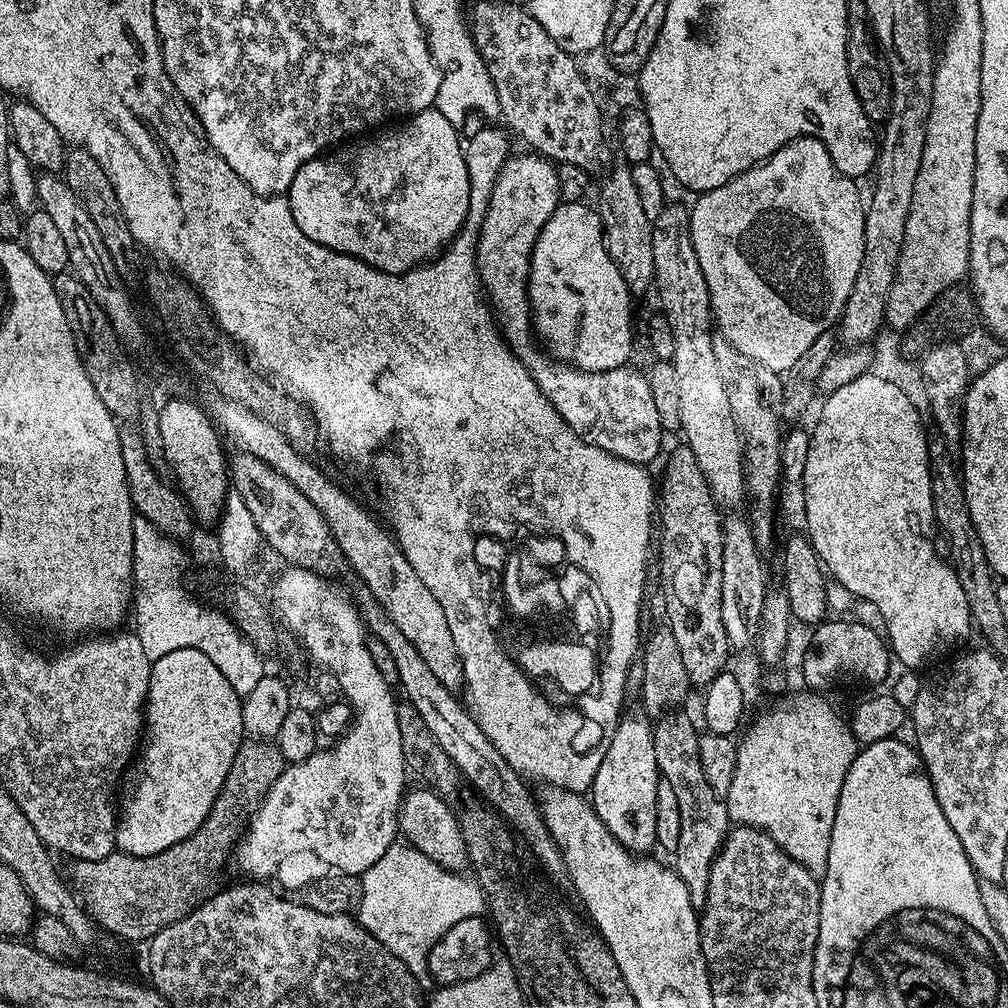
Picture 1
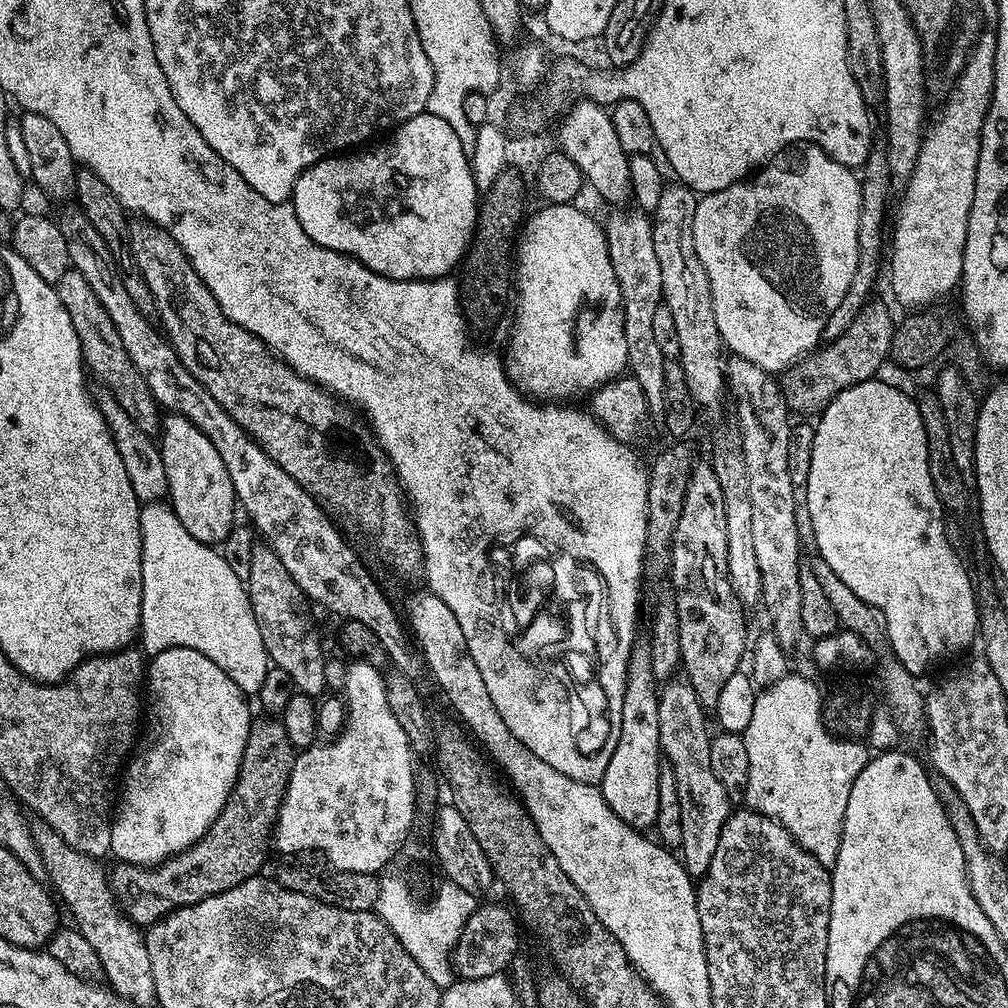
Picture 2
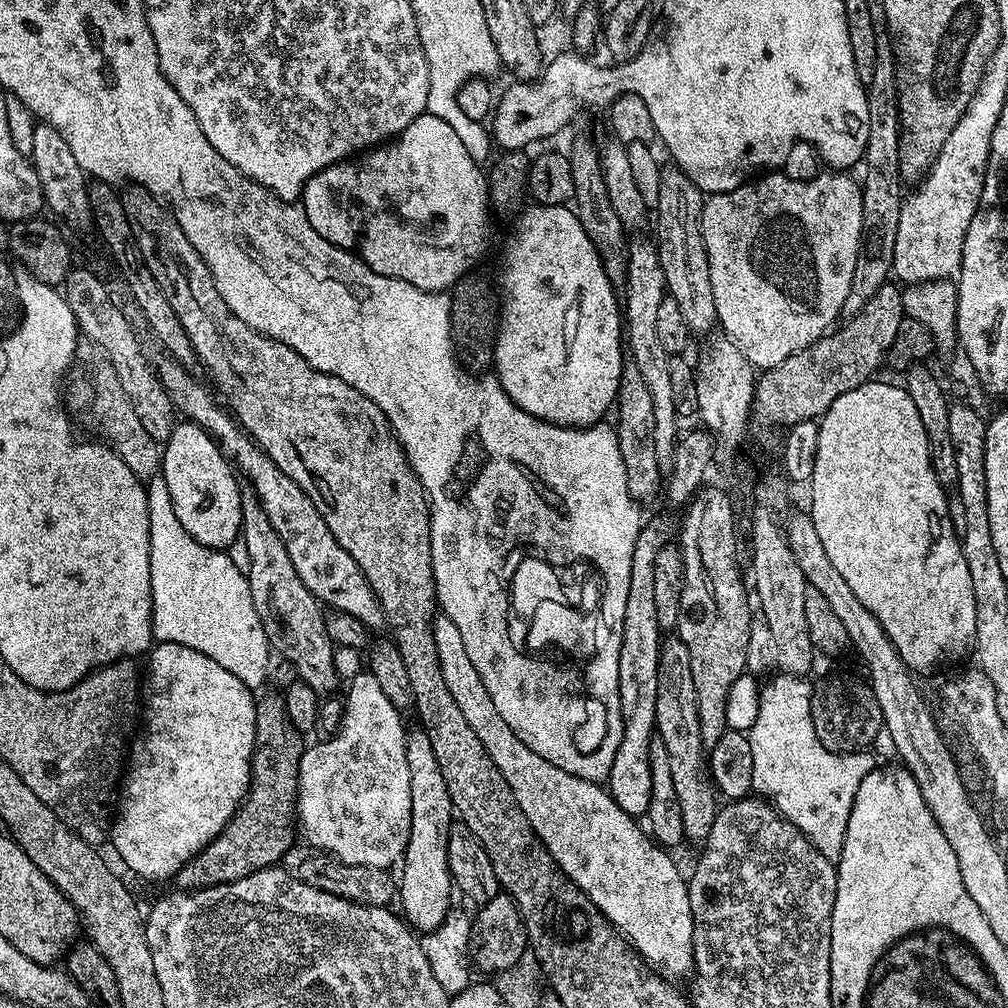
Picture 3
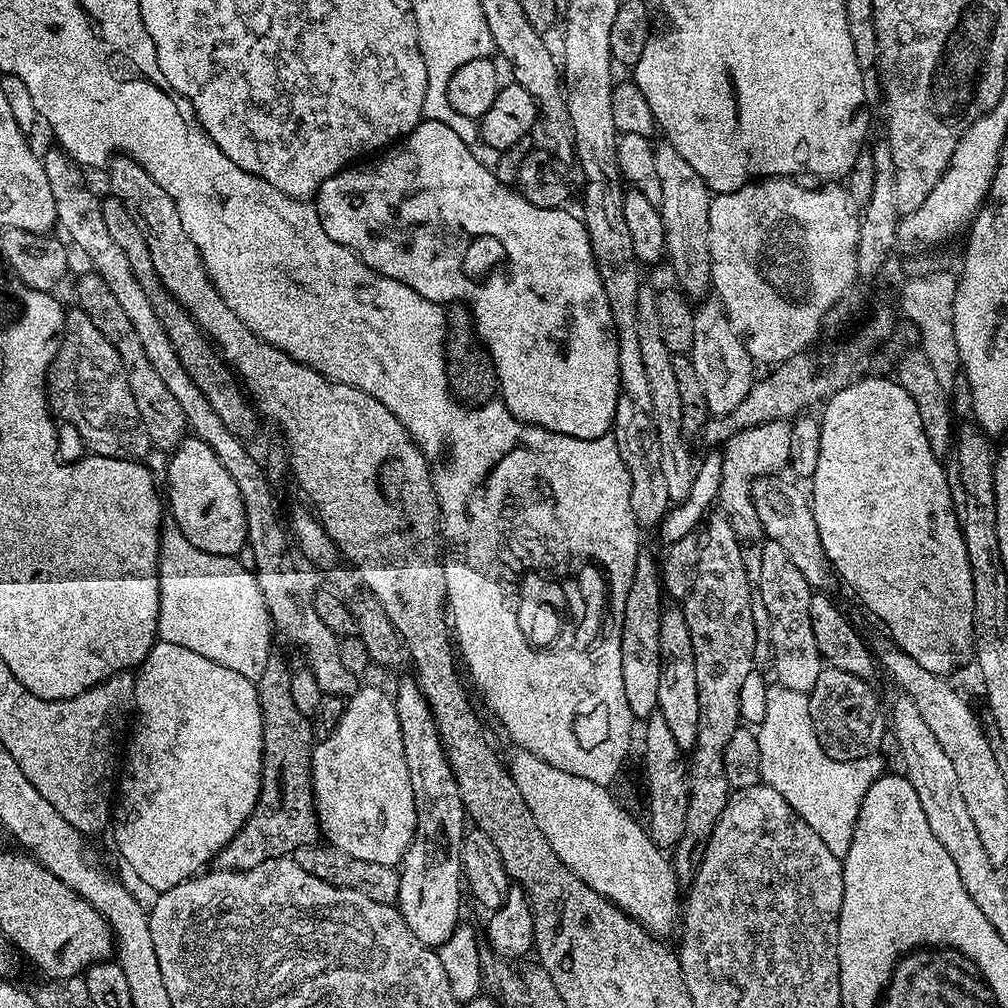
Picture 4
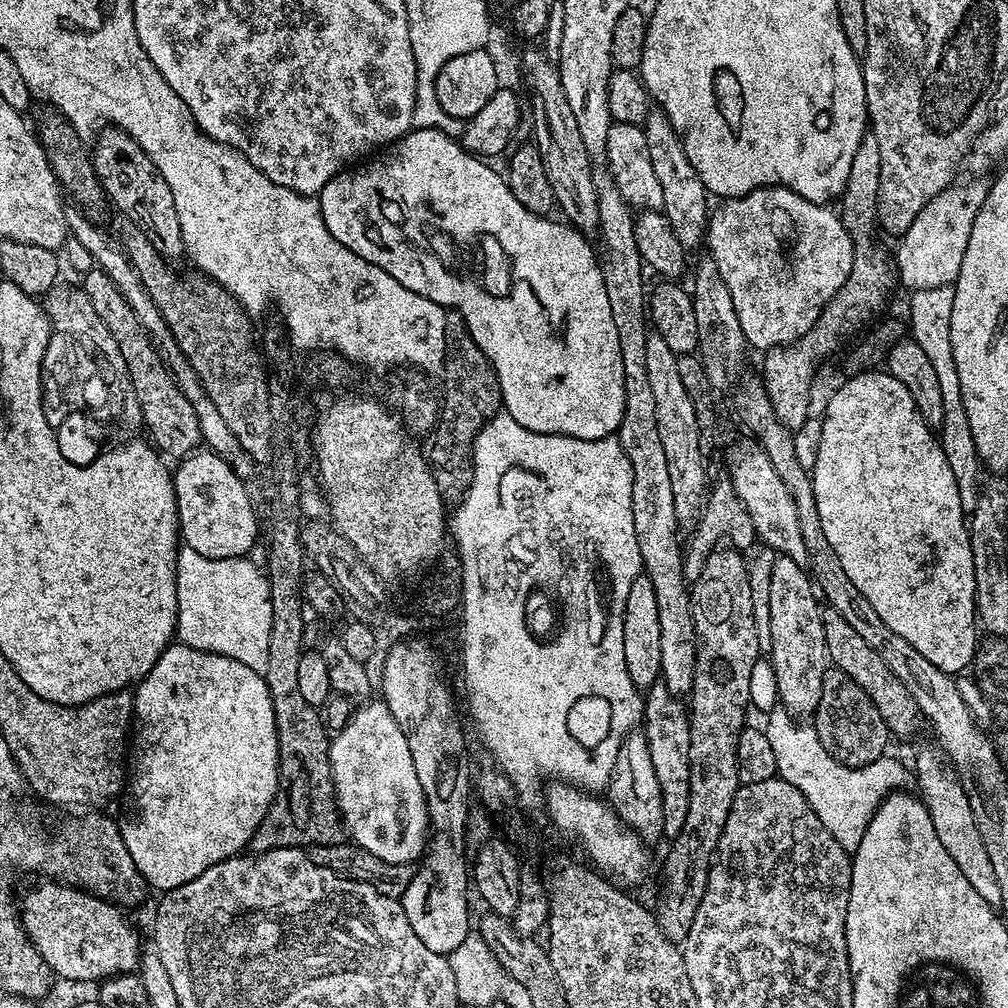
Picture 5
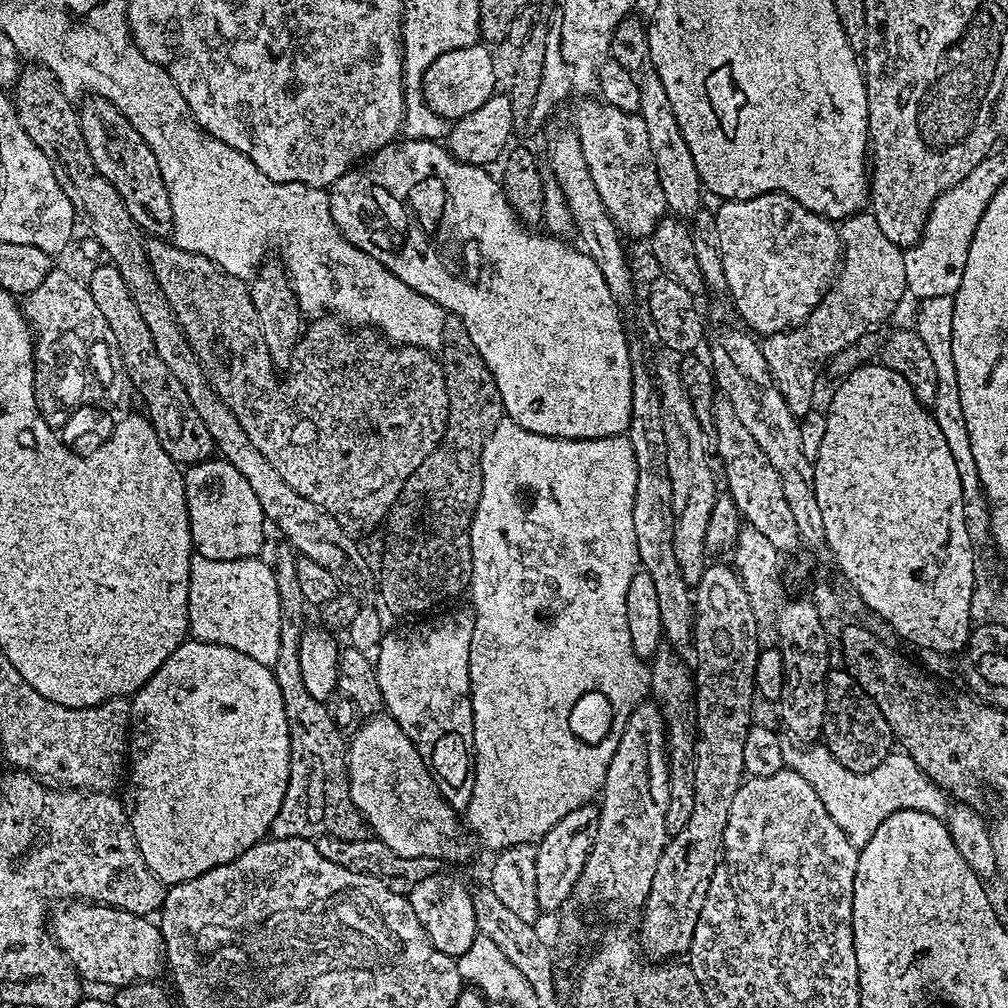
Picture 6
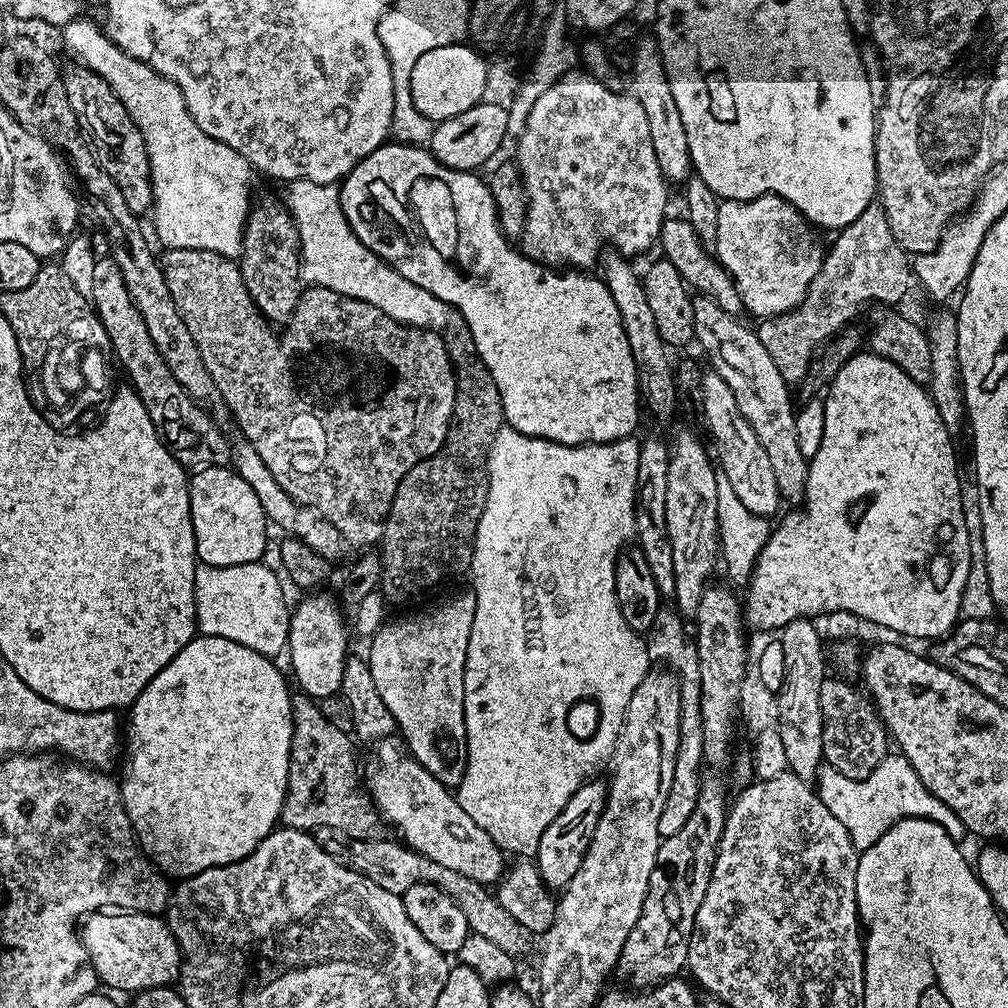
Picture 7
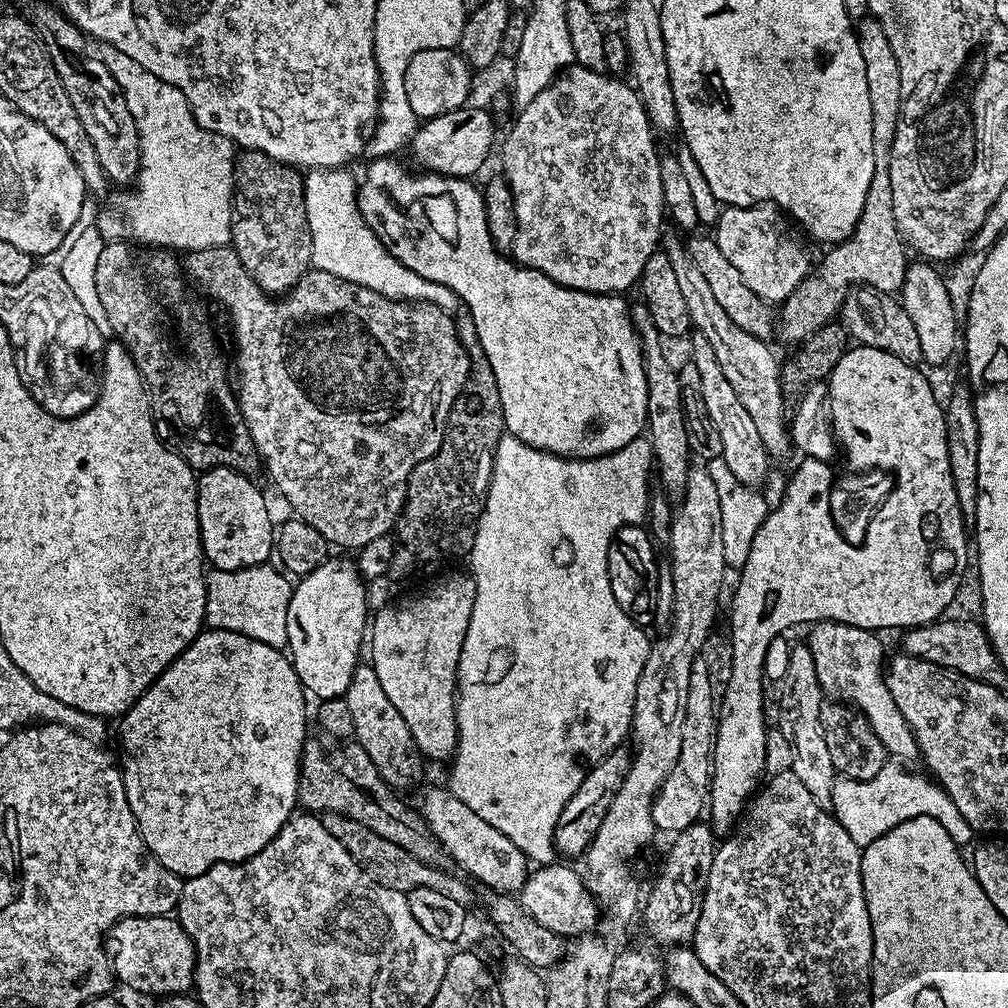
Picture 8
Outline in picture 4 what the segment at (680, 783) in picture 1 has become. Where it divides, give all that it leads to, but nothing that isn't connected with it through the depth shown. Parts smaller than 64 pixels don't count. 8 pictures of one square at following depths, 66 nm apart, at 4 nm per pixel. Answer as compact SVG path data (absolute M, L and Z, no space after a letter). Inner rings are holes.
M665 607L660 613L660 629L658 630L658 646L660 647L660 677L658 678L659 713L666 718L666 724L674 733L674 740L685 750L696 747L698 738L698 678L694 670L694 642L690 638L690 626L686 626L683 607Z

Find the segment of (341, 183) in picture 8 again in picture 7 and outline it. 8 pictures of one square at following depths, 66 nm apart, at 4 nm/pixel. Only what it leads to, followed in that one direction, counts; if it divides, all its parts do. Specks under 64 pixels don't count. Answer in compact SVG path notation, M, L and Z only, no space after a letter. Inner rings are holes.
M293 180L287 188L286 207L300 231L302 276L309 285L329 288L343 296L366 302L394 317L399 324L433 330L447 325L448 305L434 294L422 290L422 286L414 286L414 282L402 278L402 274L373 254L356 237L346 222L346 214L340 205L340 190L336 184Z

